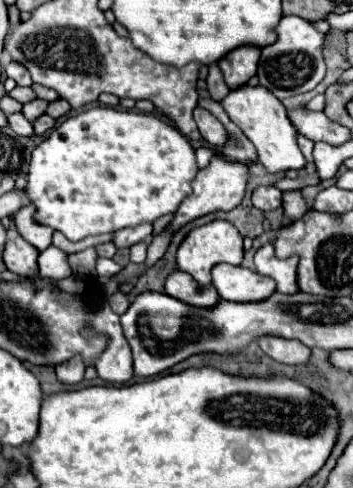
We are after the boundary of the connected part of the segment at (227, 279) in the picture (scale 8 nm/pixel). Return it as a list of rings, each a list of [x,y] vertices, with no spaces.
[[[216,264],[212,268],[212,286],[218,290],[220,298],[234,302],[266,300],[266,296],[276,290],[274,280],[232,264]]]

